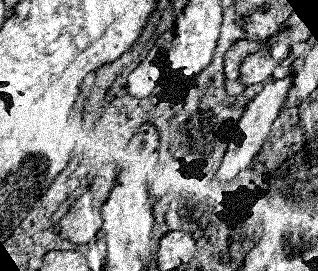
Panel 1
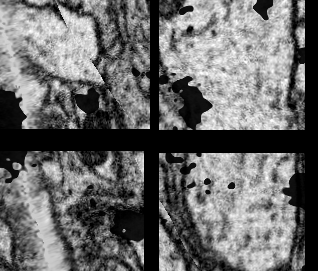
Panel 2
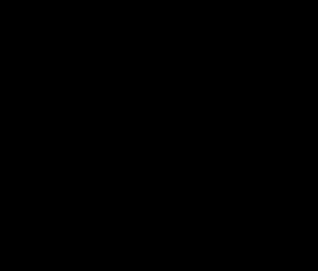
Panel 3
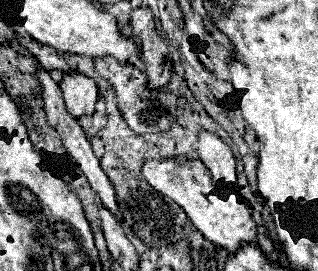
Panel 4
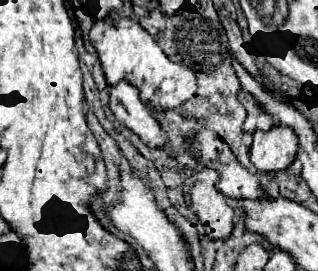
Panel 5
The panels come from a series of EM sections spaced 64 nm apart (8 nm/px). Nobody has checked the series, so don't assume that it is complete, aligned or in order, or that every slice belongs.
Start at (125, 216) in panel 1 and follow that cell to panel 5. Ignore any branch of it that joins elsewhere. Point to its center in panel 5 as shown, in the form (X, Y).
(315, 246)

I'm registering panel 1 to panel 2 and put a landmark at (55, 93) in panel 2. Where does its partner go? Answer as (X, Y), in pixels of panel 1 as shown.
(167, 225)

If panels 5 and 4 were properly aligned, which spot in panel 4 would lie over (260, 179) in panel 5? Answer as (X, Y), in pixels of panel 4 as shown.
(89, 72)

